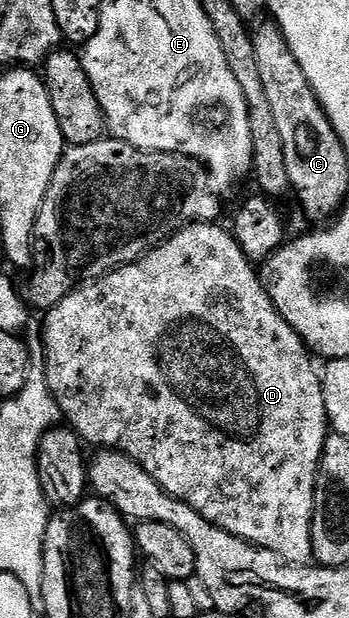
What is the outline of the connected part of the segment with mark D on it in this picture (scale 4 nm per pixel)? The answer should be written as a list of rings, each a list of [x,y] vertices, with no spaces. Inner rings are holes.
[[[218,222],[190,223],[188,227],[182,227],[170,239],[160,243],[157,247],[151,248],[137,262],[127,263],[123,267],[118,267],[115,271],[109,272],[108,275],[103,275],[97,281],[84,282],[82,285],[76,287],[74,291],[70,291],[58,305],[46,312],[44,319],[47,320],[43,323],[41,338],[43,340],[47,384],[57,401],[59,414],[65,420],[66,426],[70,427],[72,431],[76,431],[84,444],[91,445],[91,443],[99,443],[95,445],[103,449],[114,449],[123,455],[127,455],[133,461],[137,461],[137,465],[141,465],[141,469],[145,469],[145,473],[149,473],[149,477],[153,477],[153,481],[157,481],[157,485],[161,485],[161,489],[165,493],[169,493],[175,499],[180,499],[182,503],[189,505],[189,509],[197,509],[197,513],[201,513],[201,517],[205,517],[205,521],[209,521],[213,525],[217,525],[221,529],[233,533],[238,539],[243,539],[247,543],[254,543],[257,547],[264,547],[273,553],[277,553],[287,563],[307,565],[313,559],[311,553],[313,549],[311,526],[313,525],[313,513],[315,512],[315,482],[317,481],[317,473],[319,472],[319,462],[323,456],[323,446],[329,434],[325,397],[323,396],[323,380],[317,367],[315,371],[314,361],[316,362],[316,360],[313,358],[307,344],[304,343],[303,338],[293,329],[293,325],[289,325],[289,321],[285,321],[285,317],[281,317],[281,313],[275,308],[271,298],[268,297],[266,289],[263,288],[263,280],[260,272],[256,270],[251,260],[245,257],[245,253],[240,249],[239,242],[235,240],[234,234],[228,228],[226,231],[225,228],[219,226]]]

